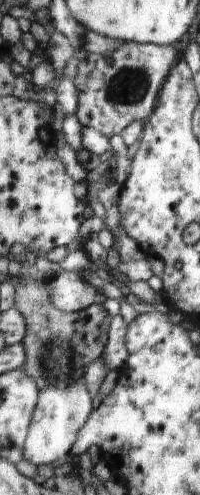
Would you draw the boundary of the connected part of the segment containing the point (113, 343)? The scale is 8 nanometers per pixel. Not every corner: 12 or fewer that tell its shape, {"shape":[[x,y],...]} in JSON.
{"shape":[[112,317],[102,355],[110,371],[123,369],[128,356],[127,323]]}

